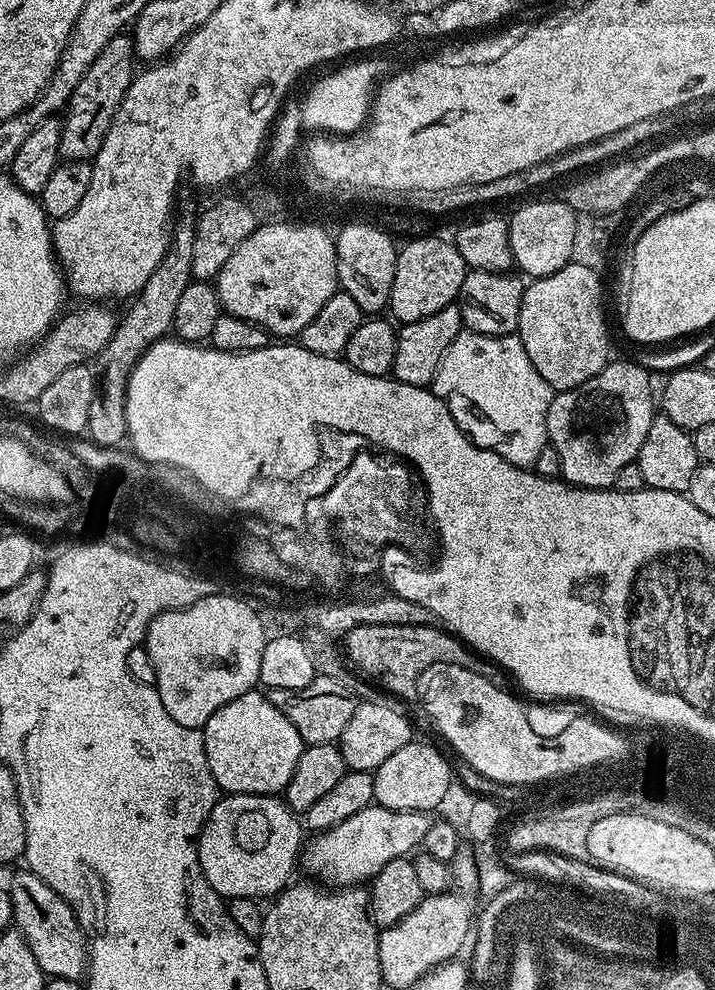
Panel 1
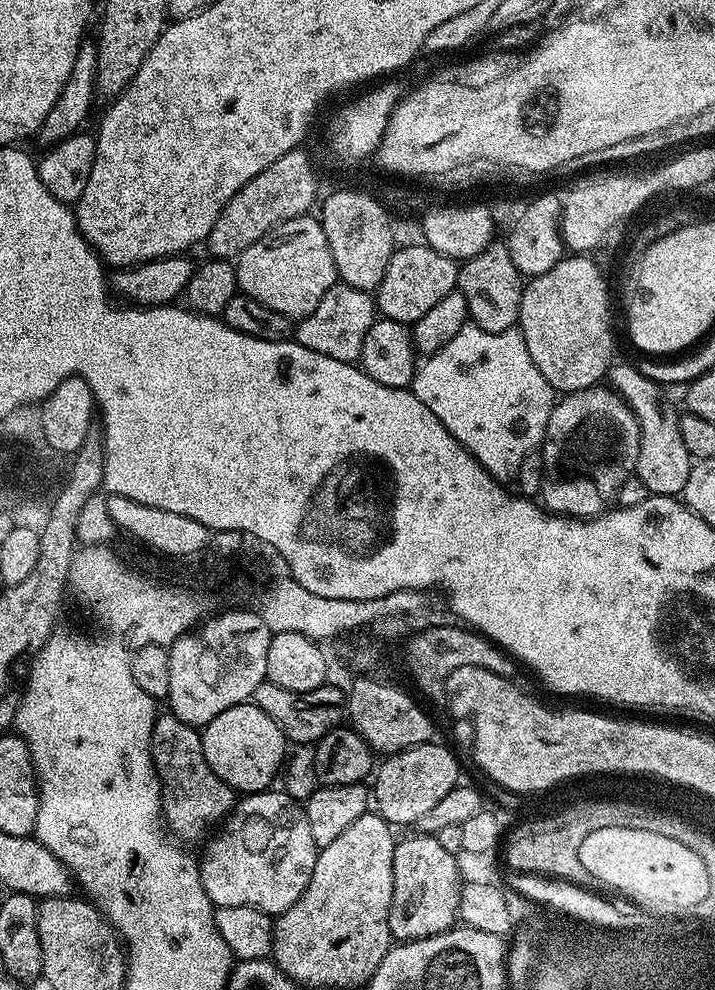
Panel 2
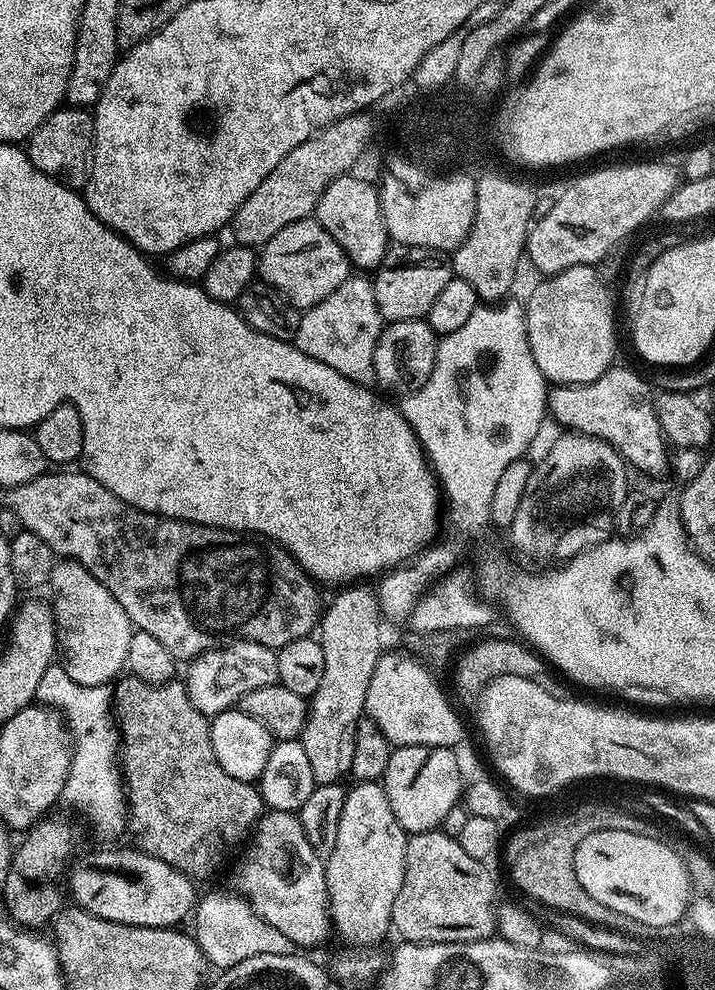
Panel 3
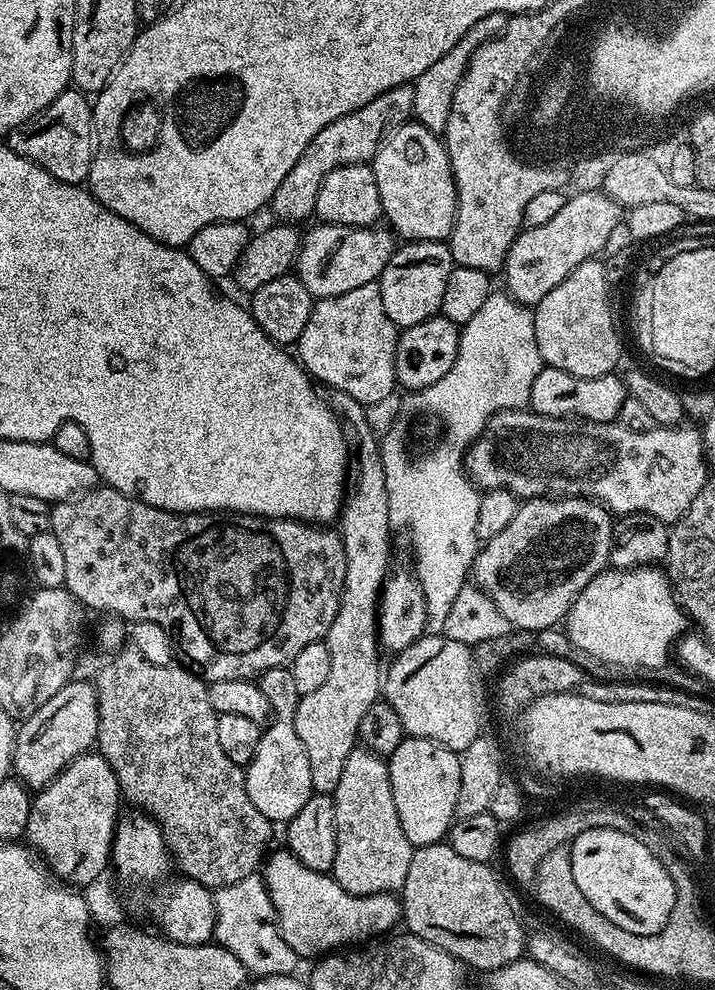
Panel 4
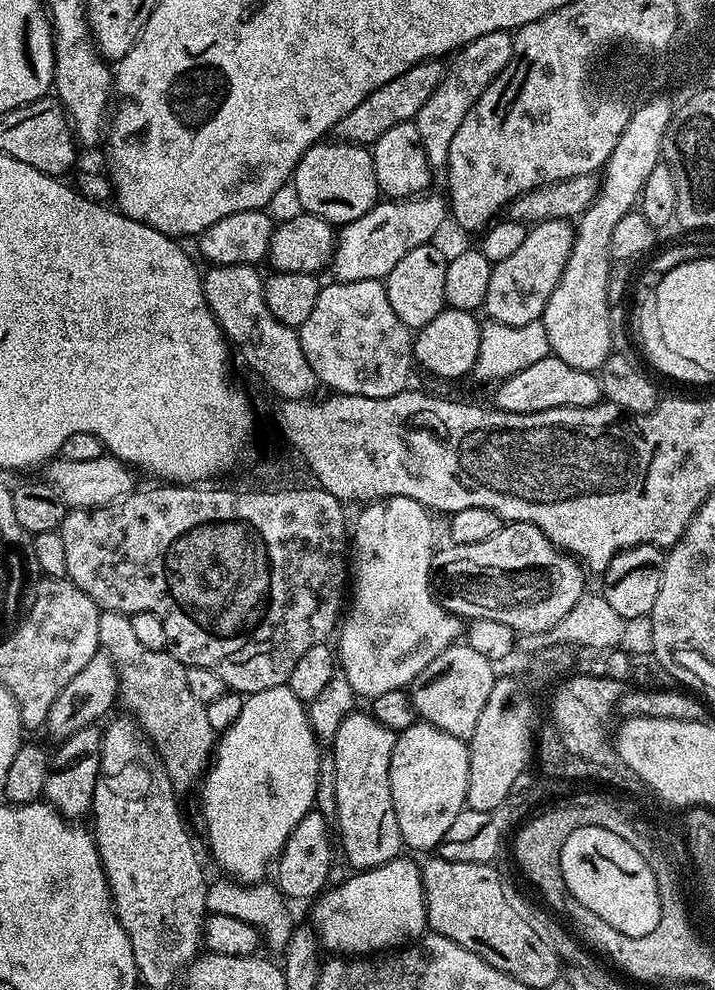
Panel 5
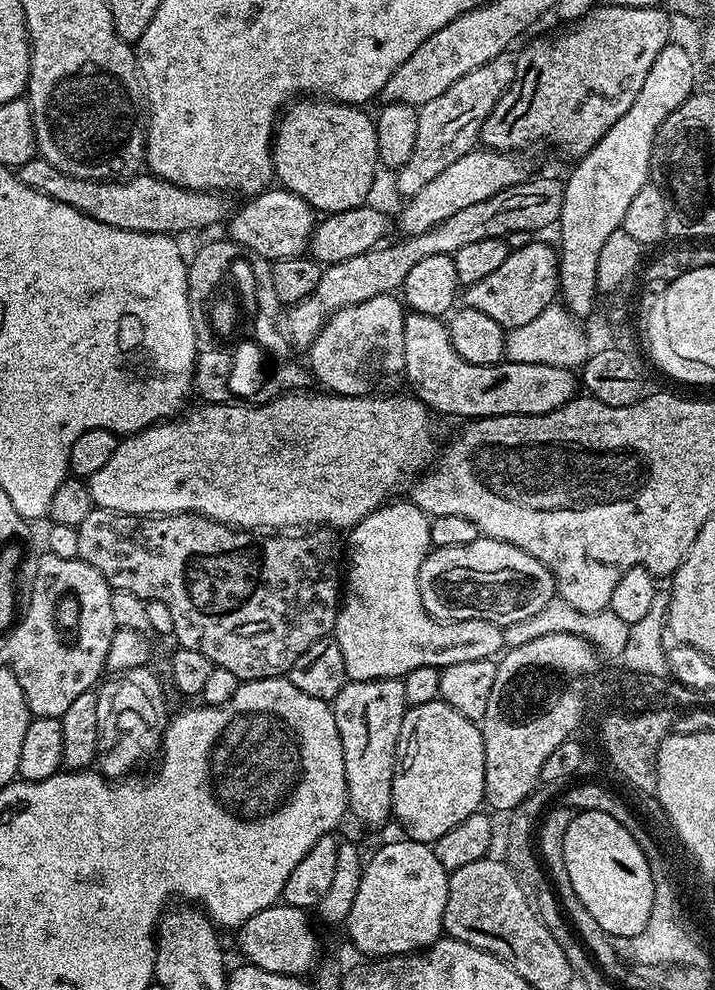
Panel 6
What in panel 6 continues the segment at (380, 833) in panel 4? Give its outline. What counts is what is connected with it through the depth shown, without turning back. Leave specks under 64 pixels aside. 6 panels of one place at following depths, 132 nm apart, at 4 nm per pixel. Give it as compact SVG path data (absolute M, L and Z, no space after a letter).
M403 679L354 680L331 701L338 738L342 738L342 762L346 766L348 812L368 828L380 828L392 816L392 779L396 747L406 711Z

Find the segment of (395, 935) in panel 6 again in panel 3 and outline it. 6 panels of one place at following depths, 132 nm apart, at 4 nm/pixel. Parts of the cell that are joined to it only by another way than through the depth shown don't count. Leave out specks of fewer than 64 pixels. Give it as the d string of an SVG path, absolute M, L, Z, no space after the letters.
M271 810L265 811L263 813L263 815L261 815L260 819L256 821L255 829L251 833L250 839L247 841L246 847L243 849L243 852L244 852L244 857L242 857L241 860L237 862L236 873L234 873L232 876L233 882L236 883L236 887L234 887L234 888L235 888L235 891L237 893L239 893L239 895L243 896L245 898L245 900L248 900L249 905L254 909L254 911L256 911L261 916L261 918L263 918L267 923L269 923L270 926L274 926L274 929L278 930L279 933L284 934L286 936L286 938L290 940L292 945L300 950L308 950L308 949L304 949L304 948L312 948L315 946L315 944L322 943L323 940L327 938L328 932L329 932L329 936L330 936L330 929L332 928L332 917L329 916L329 914L328 914L328 891L326 890L326 878L324 877L325 861L310 846L310 842L306 838L306 834L304 833L304 831L302 830L302 826L300 825L300 817L299 817L299 815L297 815L297 813L294 813L294 812L274 812Z

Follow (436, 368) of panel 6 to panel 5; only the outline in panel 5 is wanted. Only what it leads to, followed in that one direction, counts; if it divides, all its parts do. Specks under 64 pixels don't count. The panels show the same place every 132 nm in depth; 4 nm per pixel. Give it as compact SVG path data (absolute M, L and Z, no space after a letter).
M551 354L534 362L534 366L526 366L526 370L518 370L518 374L499 381L495 388L491 403L514 414L534 414L551 408L585 408L601 403L604 395L596 372L583 372L574 366L566 366L562 358Z

